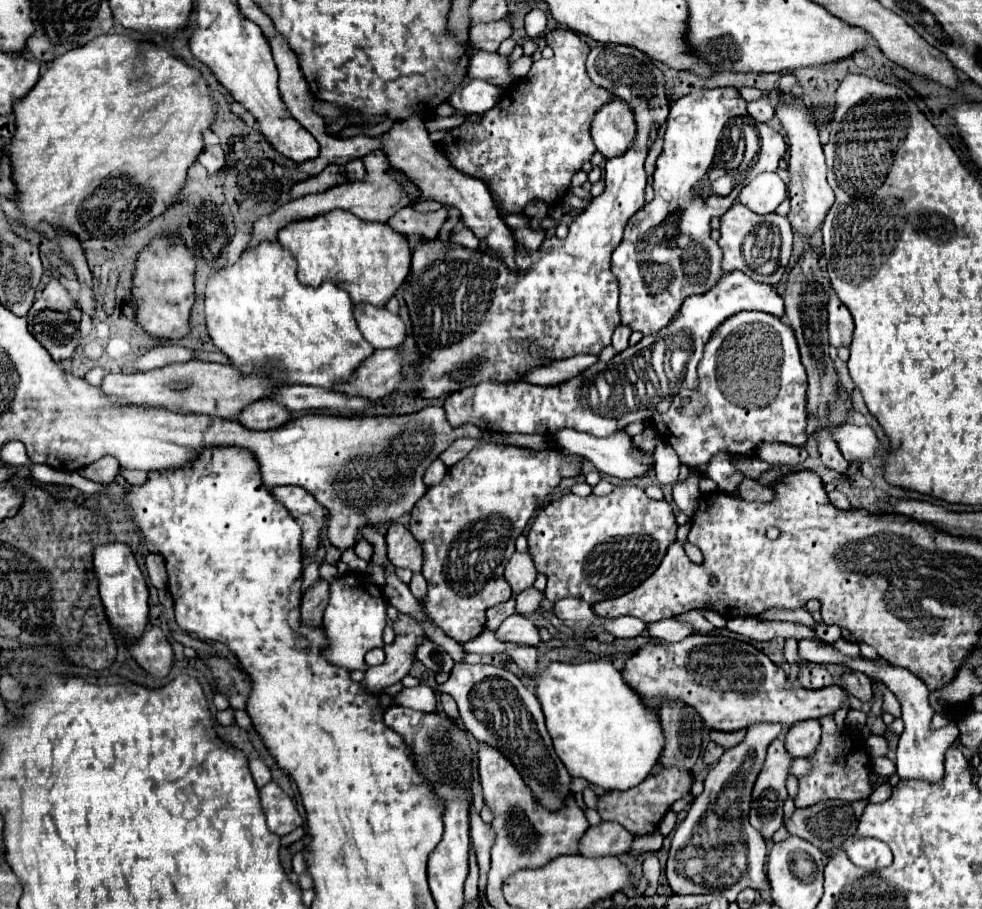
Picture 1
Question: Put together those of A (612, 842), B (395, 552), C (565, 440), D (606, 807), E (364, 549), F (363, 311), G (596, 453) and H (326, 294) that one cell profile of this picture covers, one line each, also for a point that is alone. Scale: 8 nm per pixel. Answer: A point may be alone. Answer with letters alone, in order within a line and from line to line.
A
B
C G
D
E
F
H

